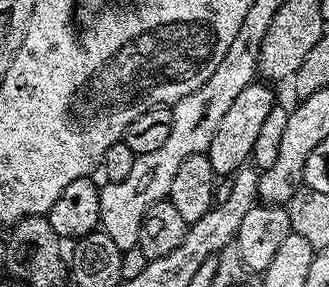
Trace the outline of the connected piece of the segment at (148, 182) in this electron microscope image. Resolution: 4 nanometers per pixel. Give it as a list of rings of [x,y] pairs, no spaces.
[[[243,17],[243,25],[239,33],[235,33],[235,41],[231,41],[231,49],[219,61],[219,69],[207,77],[207,81],[195,93],[183,97],[178,103],[172,104],[173,120],[171,133],[167,142],[155,153],[139,155],[135,166],[127,177],[118,183],[106,182],[101,187],[99,209],[101,210],[100,226],[119,245],[119,249],[126,251],[137,245],[139,241],[139,225],[143,225],[143,213],[155,205],[155,201],[166,198],[171,189],[171,181],[179,170],[179,165],[187,161],[192,155],[204,155],[211,145],[211,137],[215,137],[215,129],[219,129],[219,121],[223,121],[223,113],[235,101],[235,96],[242,89],[247,89],[249,83],[254,82],[257,70],[257,54],[261,48],[263,37],[267,33],[269,19],[248,19]]]

